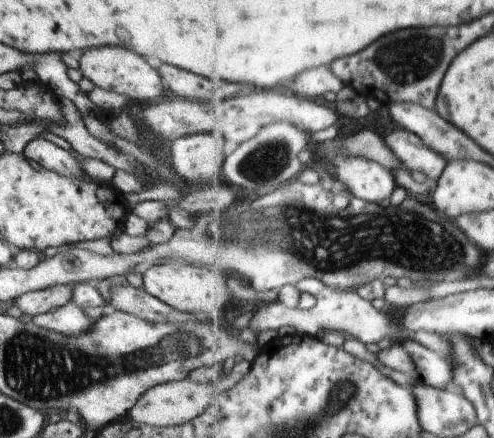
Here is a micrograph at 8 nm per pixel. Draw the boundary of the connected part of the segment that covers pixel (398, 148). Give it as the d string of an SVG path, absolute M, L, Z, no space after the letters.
M408 129L396 130L385 139L407 169L428 174L430 181L438 182L450 164L449 160L442 158L436 150L430 148L418 134Z

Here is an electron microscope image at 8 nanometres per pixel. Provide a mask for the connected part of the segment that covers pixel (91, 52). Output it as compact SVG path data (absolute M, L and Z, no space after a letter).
M98 46L88 48L79 60L79 69L84 78L88 78L96 88L124 94L132 100L154 100L160 94L168 94L159 71L153 62L126 48L112 48L112 46Z

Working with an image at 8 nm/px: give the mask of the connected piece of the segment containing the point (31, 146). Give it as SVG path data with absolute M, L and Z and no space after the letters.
M34 138L26 144L23 155L35 160L50 171L60 173L60 176L85 176L80 166L79 157L70 150L65 150L46 138Z

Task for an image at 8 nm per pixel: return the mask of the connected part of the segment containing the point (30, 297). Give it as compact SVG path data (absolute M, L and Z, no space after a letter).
M78 282L58 284L52 288L44 288L44 290L30 290L15 299L14 304L20 308L22 313L34 318L72 301L74 286L78 286Z

